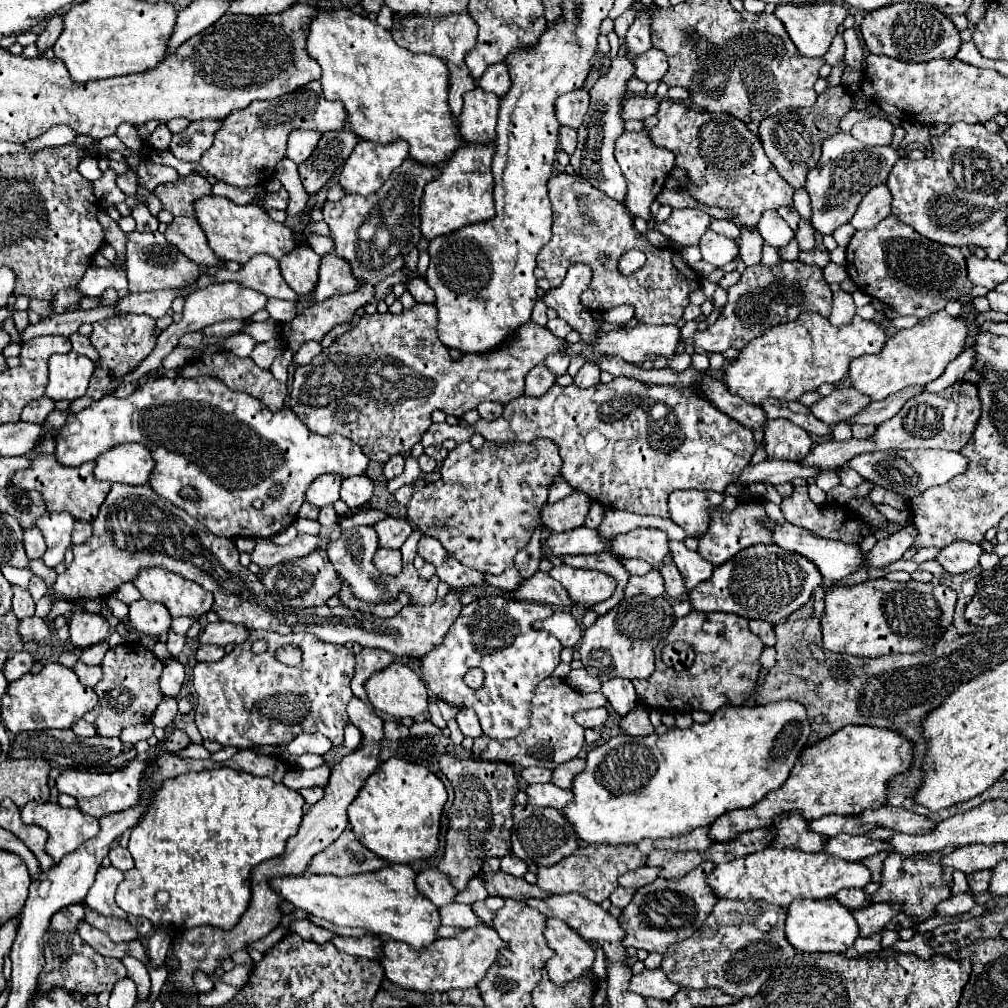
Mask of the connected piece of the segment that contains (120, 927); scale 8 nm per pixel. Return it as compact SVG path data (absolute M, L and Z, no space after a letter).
M82 903L86 917L84 921L94 925L96 929L104 931L112 941L132 941L138 937L138 933L132 929L132 925L126 919L118 919L118 917L98 917L98 913L90 913L90 909L86 909L86 903Z

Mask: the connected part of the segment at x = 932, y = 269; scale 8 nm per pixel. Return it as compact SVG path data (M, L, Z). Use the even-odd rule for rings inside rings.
M894 215L882 219L874 229L854 233L846 249L846 269L862 293L878 297L898 315L914 315L918 319L942 311L948 301L972 289L966 277L966 261L958 247L938 245L902 225Z

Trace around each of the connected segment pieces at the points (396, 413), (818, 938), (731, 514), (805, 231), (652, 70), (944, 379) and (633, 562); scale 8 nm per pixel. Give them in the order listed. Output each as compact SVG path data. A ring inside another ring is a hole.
M416 303L412 309L404 309L398 315L392 313L374 313L364 315L360 323L340 335L330 347L324 349L322 355L314 357L312 363L298 367L294 373L294 383L290 391L290 409L298 413L302 423L318 435L340 433L362 447L362 451L378 463L386 463L392 455L406 455L420 441L420 437L430 427L430 413L440 409L454 417L462 417L464 413L476 409L484 401L510 403L524 395L524 377L526 373L542 363L548 355L556 351L566 351L570 359L582 357L590 363L596 363L598 357L620 357L628 363L644 363L654 361L656 357L672 357L680 341L680 329L674 325L636 325L632 329L618 329L602 333L598 331L598 339L594 345L582 345L582 341L574 345L566 345L564 339L554 337L546 327L540 327L536 321L528 321L518 327L506 343L496 347L490 353L466 353L458 361L454 361L436 335L436 307L430 303Z
M796 899L788 907L788 919L786 919L786 939L798 949L798 951L818 951L818 953L838 953L844 955L848 949L852 949L854 941L858 937L858 925L852 917L852 911L842 907L840 901L822 899L822 901L810 901L810 899Z
M750 497L744 501L738 501L734 511L722 511L722 509L712 509L710 513L710 525L706 533L698 535L698 553L710 561L714 567L726 563L730 557L734 557L738 551L756 545L756 543L774 543L770 537L770 529L762 525L762 519L768 519L764 501L760 497Z
M804 219L800 221L798 225L798 231L796 231L796 241L798 241L798 247L802 251L812 251L816 249L816 239L814 239L814 229L810 223L806 223Z
M648 49L646 53L642 53L636 61L636 77L652 83L652 81L660 81L668 69L668 61L666 61L666 53L662 53L660 49Z
M972 347L964 349L964 351L946 367L946 371L944 371L938 379L934 379L934 381L930 381L928 385L924 385L924 391L926 391L926 393L938 393L938 391L950 387L952 383L962 381L962 379L964 379L964 373L972 367L972 361L974 361L974 355L972 355L972 353L974 353Z
M626 559L626 561L622 561L622 565L624 565L632 575L646 575L646 571L652 569L650 563L640 561L640 559Z

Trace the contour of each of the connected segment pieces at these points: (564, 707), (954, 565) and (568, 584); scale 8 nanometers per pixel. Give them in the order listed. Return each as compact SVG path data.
M544 679L534 693L532 699L532 717L530 725L522 735L514 739L490 739L488 735L482 735L474 739L474 757L476 759L486 759L486 761L504 761L510 765L520 765L520 767L546 767L546 769L556 769L558 765L574 759L582 745L584 745L584 727L580 727L574 721L574 713L590 707L603 707L607 703L602 691L596 693L580 693L572 689L564 679Z
M956 541L956 543L940 549L940 553L936 555L934 561L938 561L944 567L946 573L960 575L960 573L972 571L978 565L980 553L982 553L980 545L966 543L966 541Z
M560 565L550 571L550 577L562 583L566 591L570 593L570 599L576 607L590 609L592 605L608 599L614 589L616 581L600 571L588 571L588 569L576 569L570 565Z

